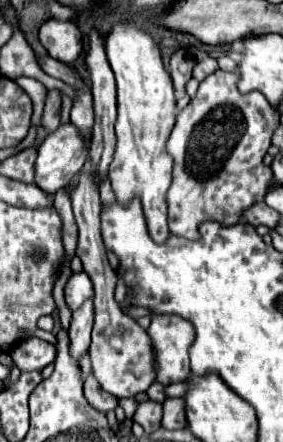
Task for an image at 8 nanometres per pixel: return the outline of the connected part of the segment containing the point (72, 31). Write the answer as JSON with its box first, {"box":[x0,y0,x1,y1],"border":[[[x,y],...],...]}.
{"box":[39,19,83,63],"border":[[[47,19],[39,27],[39,41],[53,59],[73,63],[83,51],[83,37],[79,27],[69,19]]]}

